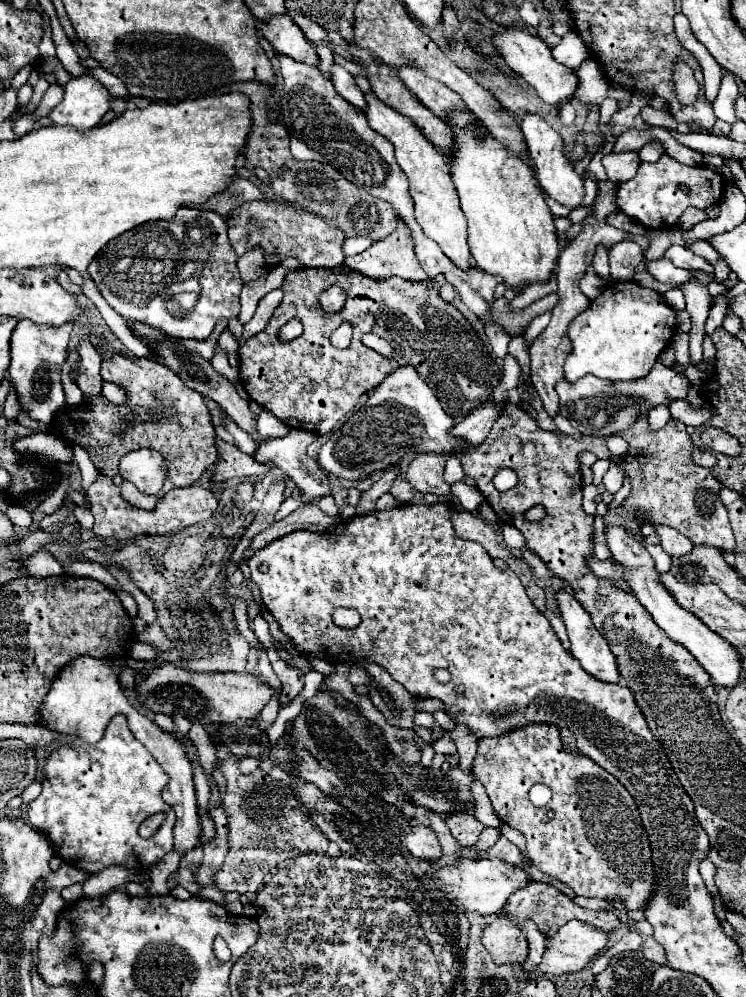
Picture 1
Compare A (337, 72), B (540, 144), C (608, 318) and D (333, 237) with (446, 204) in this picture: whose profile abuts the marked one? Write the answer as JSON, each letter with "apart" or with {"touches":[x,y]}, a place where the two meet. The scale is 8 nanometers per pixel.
{"A":{"touches":[365,102]},"B":"apart","C":"apart","D":"apart"}

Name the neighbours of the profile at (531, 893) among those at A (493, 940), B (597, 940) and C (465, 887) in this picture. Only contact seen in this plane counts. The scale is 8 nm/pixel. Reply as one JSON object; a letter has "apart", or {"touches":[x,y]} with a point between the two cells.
{"A":{"touches":[511,922]},"B":{"touches":[579,921]},"C":{"touches":[511,894]}}

